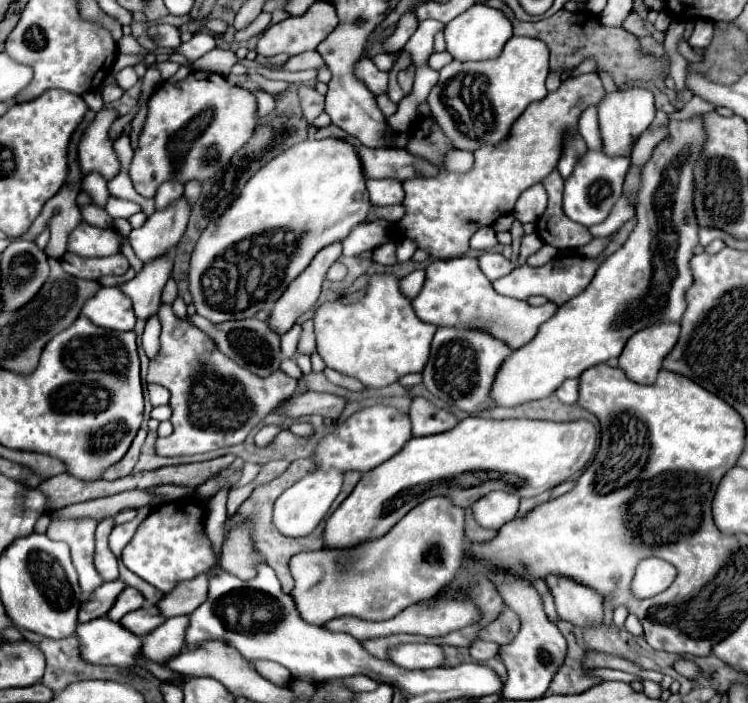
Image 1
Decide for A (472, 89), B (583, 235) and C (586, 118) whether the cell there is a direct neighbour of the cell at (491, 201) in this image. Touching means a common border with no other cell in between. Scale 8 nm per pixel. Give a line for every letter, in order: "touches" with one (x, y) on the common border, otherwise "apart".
A: touches (511, 126)
B: touches (547, 174)
C: touches (580, 116)

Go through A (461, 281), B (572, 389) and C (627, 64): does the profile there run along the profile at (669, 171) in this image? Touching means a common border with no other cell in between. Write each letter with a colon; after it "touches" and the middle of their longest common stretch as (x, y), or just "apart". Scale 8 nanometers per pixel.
A: touches (537, 332)
B: touches (564, 381)
C: apart

